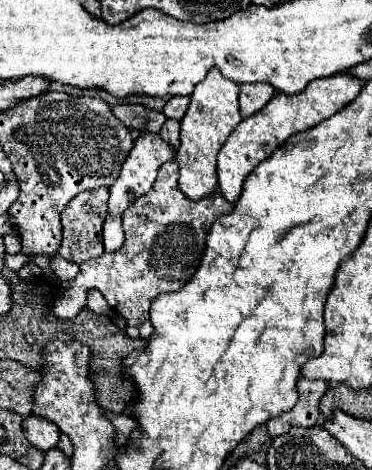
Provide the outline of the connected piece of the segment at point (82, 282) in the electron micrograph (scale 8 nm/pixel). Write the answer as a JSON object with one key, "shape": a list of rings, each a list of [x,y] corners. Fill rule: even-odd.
{"shape":[[[169,160],[159,168],[153,188],[137,198],[123,212],[123,232],[125,242],[117,252],[105,252],[99,258],[83,262],[75,278],[59,284],[59,298],[51,306],[51,314],[57,318],[75,318],[81,308],[85,308],[85,298],[89,290],[99,290],[107,304],[125,318],[127,326],[135,326],[141,332],[143,340],[149,340],[153,334],[153,324],[149,320],[151,302],[161,292],[181,290],[195,270],[199,268],[205,236],[211,224],[233,210],[221,194],[201,198],[197,202],[185,198],[177,188],[177,162]]]}

